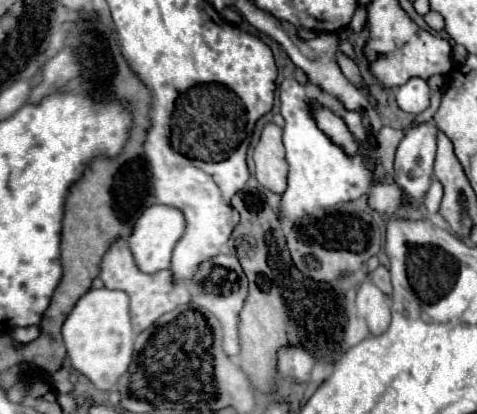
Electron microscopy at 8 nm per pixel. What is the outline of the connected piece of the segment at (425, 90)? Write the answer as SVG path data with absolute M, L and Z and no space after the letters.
M410 78L396 90L396 102L404 112L420 114L430 104L430 88L422 78Z

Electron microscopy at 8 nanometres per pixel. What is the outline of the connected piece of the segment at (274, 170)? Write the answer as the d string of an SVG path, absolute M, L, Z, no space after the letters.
M268 124L262 130L260 142L254 150L256 162L256 178L270 192L284 194L284 146L282 146L282 128L276 124Z

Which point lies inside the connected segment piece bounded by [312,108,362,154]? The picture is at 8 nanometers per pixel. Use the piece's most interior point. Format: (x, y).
(330, 124)

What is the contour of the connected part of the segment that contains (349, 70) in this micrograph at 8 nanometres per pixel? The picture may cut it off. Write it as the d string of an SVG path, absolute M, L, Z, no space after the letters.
M338 53L337 63L346 78L358 89L363 89L363 80L356 63L345 54Z

